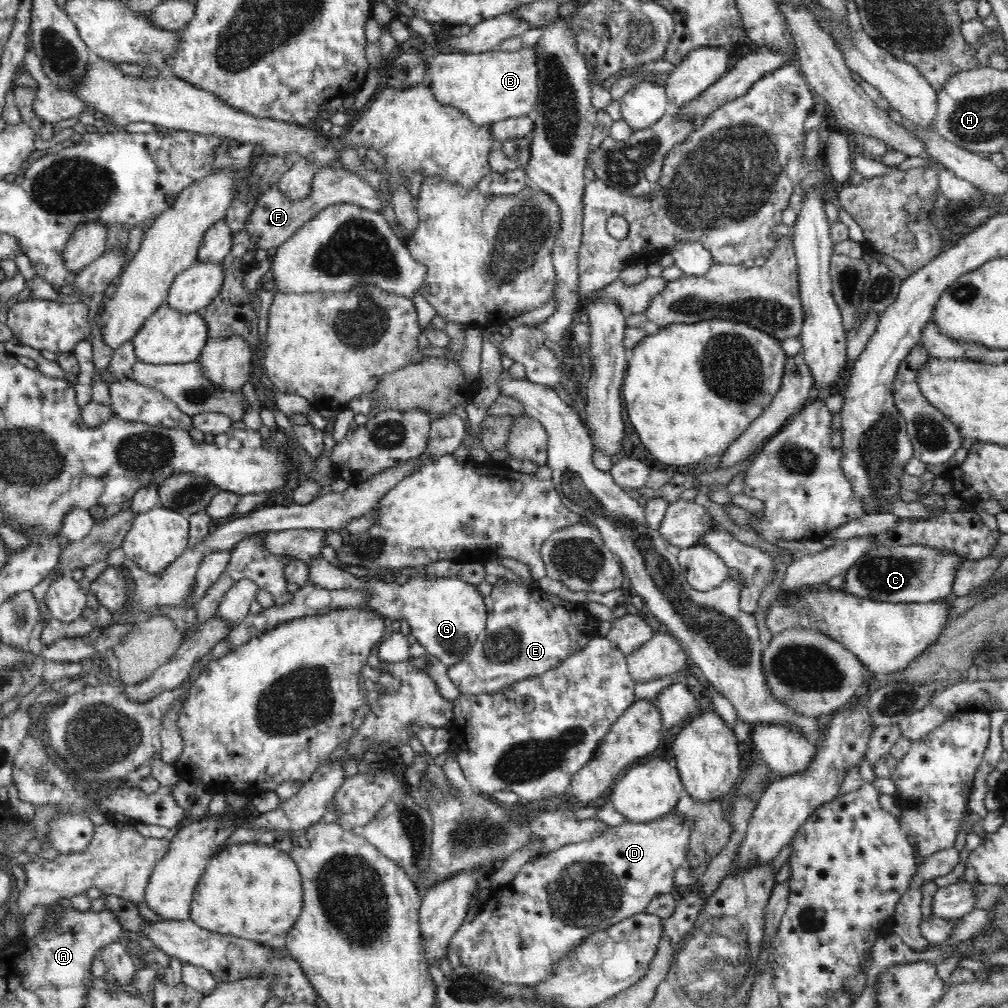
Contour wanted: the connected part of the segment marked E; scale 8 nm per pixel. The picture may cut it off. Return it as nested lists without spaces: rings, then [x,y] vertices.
[[[500,582],[492,590],[490,598],[484,597],[484,601],[487,608],[485,629],[477,636],[472,650],[460,662],[446,670],[460,694],[495,693],[524,678],[546,673],[555,669],[565,658],[583,649],[592,638],[598,637],[598,621],[584,612],[583,603],[566,602],[558,596],[548,596],[542,590]]]

